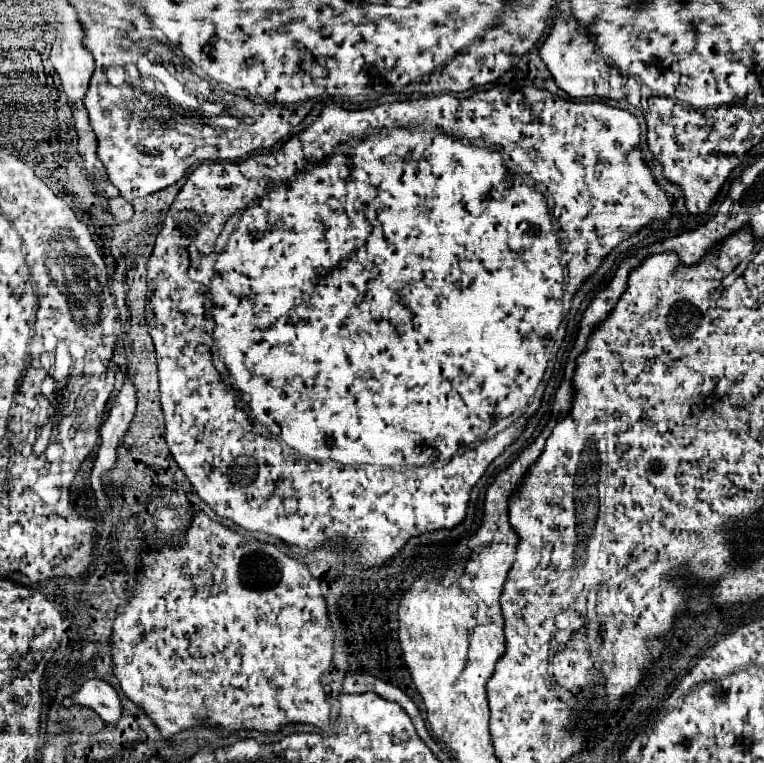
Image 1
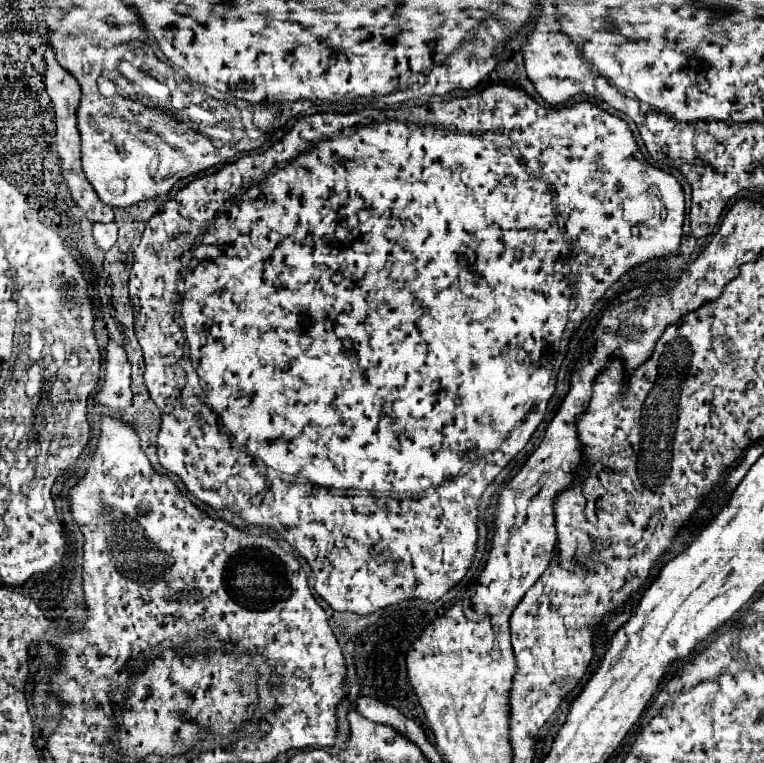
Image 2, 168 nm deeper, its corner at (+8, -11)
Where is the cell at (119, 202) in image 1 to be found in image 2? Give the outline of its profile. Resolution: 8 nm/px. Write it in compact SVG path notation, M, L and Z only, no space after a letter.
M94 222L94 240L96 244L102 248L102 250L110 250L118 238L118 224L116 222L108 222L108 224L102 224L102 222Z

